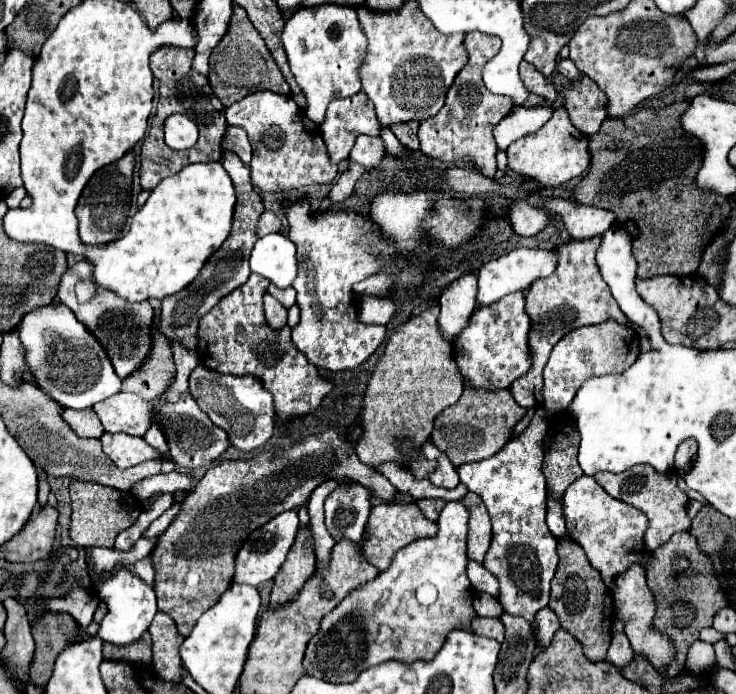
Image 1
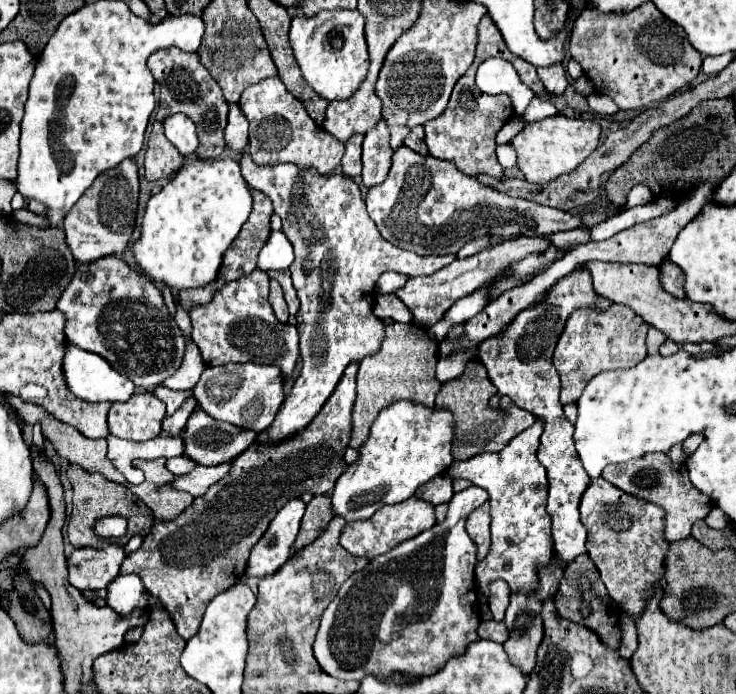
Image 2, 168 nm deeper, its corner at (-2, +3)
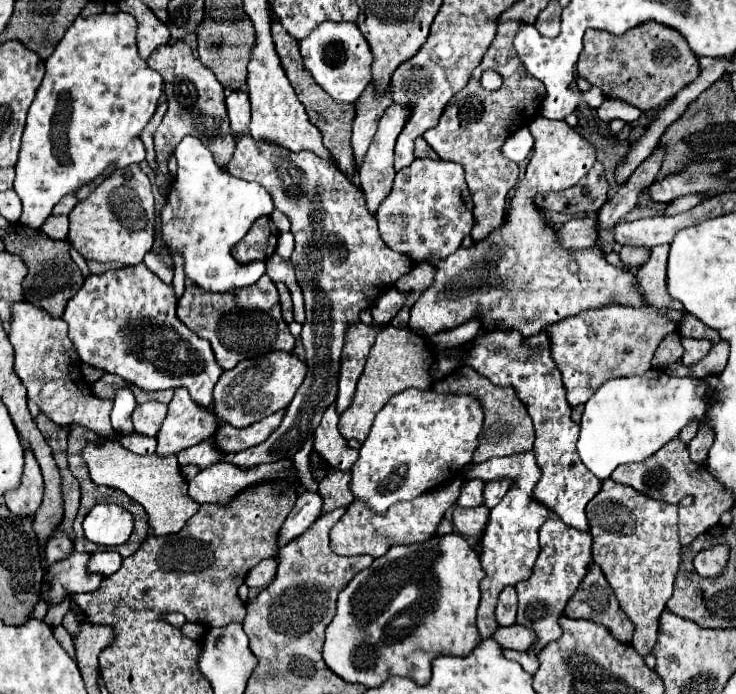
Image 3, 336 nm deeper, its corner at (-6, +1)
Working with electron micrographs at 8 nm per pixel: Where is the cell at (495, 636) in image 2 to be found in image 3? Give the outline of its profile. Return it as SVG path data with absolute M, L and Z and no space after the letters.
M524 625L498 627L498 631L492 637L504 649L514 649L514 651L530 651L536 645L536 633Z

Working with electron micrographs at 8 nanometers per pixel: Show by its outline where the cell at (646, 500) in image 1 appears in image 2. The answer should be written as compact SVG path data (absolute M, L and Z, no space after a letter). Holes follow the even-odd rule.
M648 453L640 459L632 459L628 463L620 465L608 465L602 471L602 477L610 481L614 487L622 489L624 493L630 493L634 497L640 497L644 501L650 501L654 505L660 505L666 511L666 525L664 525L664 539L666 541L678 541L690 535L690 529L694 521L704 519L708 511L712 509L712 501L708 495L692 487L688 479L688 469L684 463L672 463L668 455L660 453ZM662 479L662 485L660 485Z

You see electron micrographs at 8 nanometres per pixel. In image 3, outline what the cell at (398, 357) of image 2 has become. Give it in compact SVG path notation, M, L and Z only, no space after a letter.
M384 327L378 335L376 341L368 353L366 367L356 383L356 393L352 399L352 405L340 413L340 423L338 431L346 439L358 439L360 443L366 441L370 427L374 423L376 413L388 403L388 399L408 387L418 387L426 389L432 385L428 369L432 367L434 361L434 351L426 345L424 337L412 333L410 329L398 329L398 327Z

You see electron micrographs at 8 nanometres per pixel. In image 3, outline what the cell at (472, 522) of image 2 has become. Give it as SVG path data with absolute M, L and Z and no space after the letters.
M456 507L454 515L452 515L452 523L456 527L456 531L460 535L464 535L466 539L470 539L474 545L480 539L480 533L484 531L484 525L488 521L488 507L476 507L476 509L464 509L464 507Z

